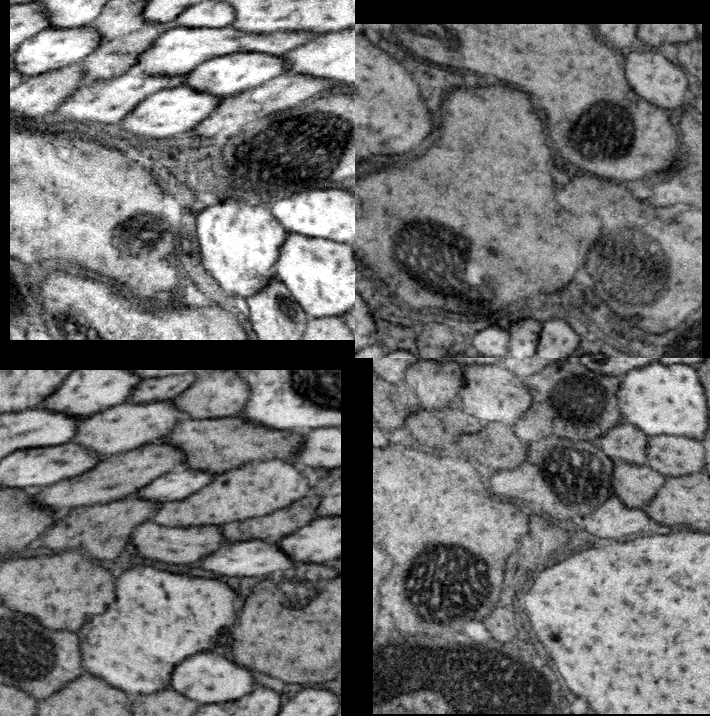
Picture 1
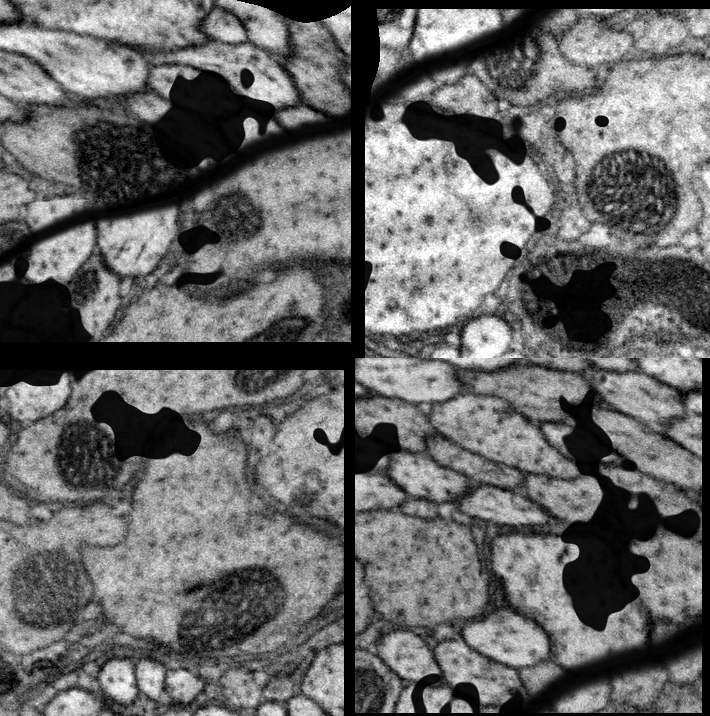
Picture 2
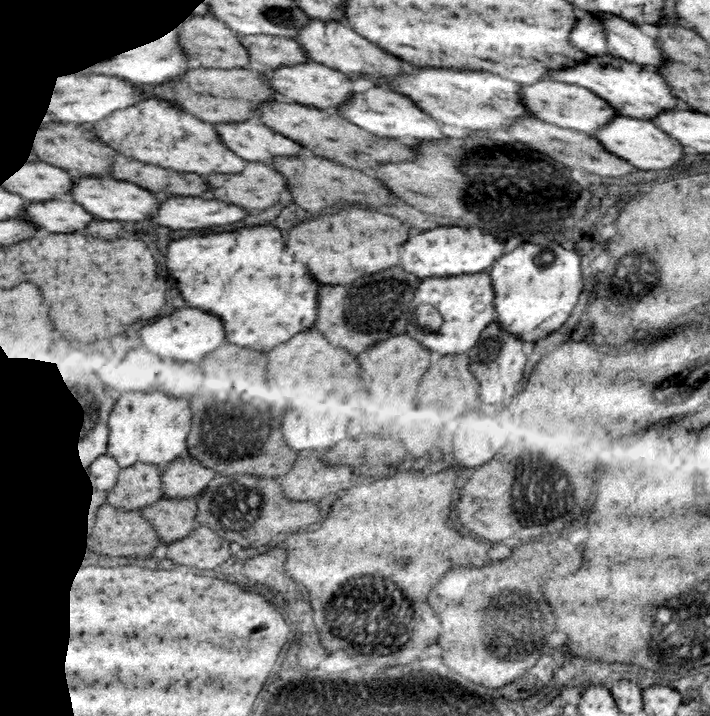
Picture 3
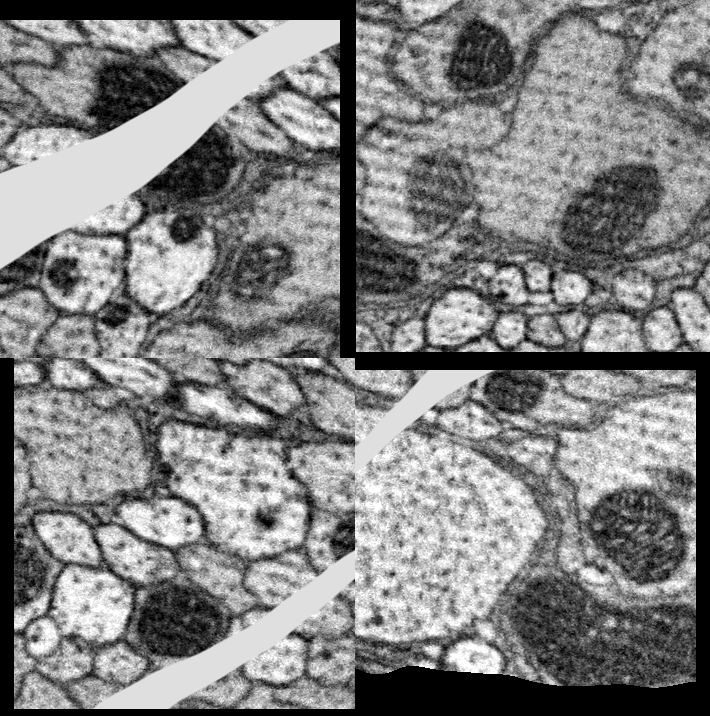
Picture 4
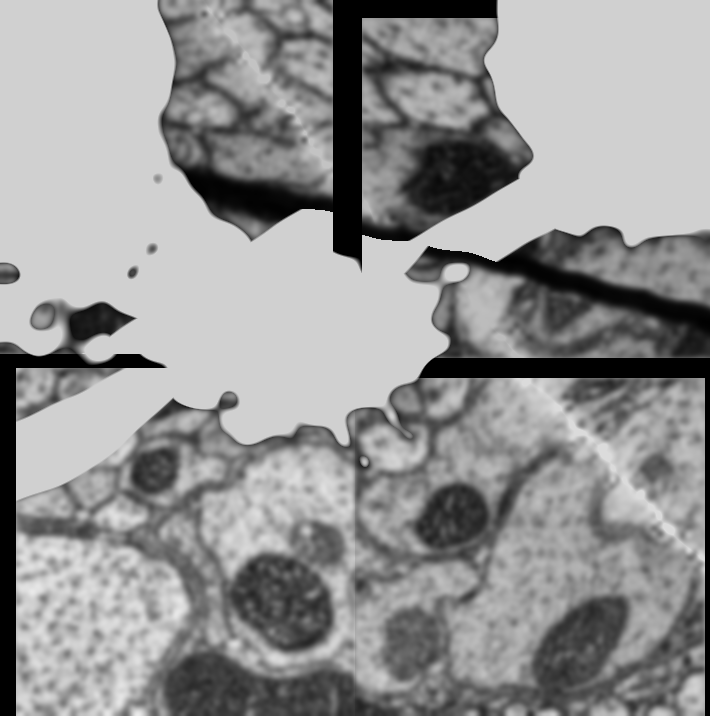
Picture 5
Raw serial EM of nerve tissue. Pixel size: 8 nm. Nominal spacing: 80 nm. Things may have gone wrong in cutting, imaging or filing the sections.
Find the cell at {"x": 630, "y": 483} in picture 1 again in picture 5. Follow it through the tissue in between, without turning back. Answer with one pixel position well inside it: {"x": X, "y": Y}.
{"x": 91, "y": 488}

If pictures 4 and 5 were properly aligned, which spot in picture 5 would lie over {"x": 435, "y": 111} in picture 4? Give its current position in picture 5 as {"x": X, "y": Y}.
{"x": 410, "y": 563}

